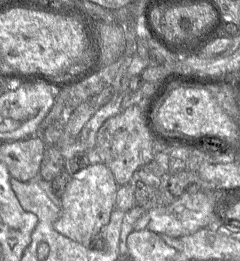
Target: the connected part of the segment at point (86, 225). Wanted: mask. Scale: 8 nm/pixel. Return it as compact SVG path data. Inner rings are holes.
M94 162L80 169L73 175L60 197L61 213L53 224L54 230L75 242L88 245L90 240L108 224L115 208L118 187L112 172L103 162Z

